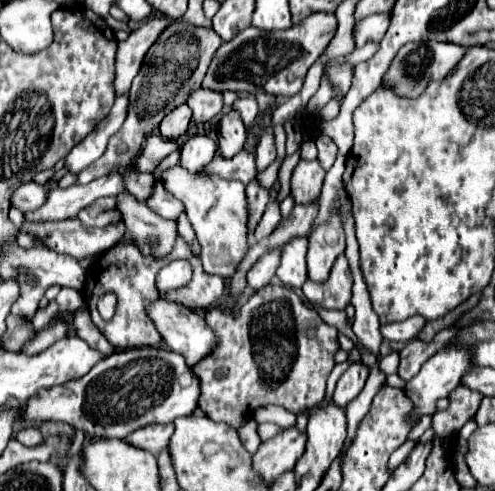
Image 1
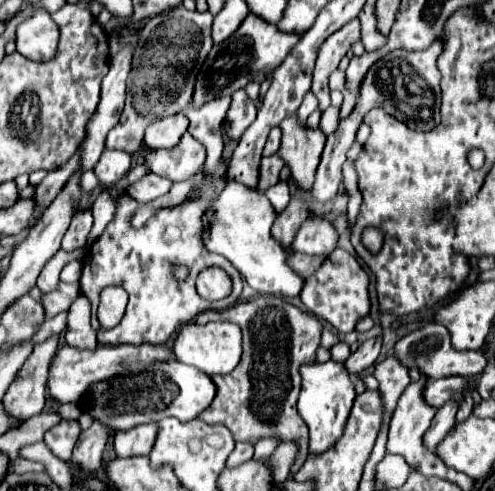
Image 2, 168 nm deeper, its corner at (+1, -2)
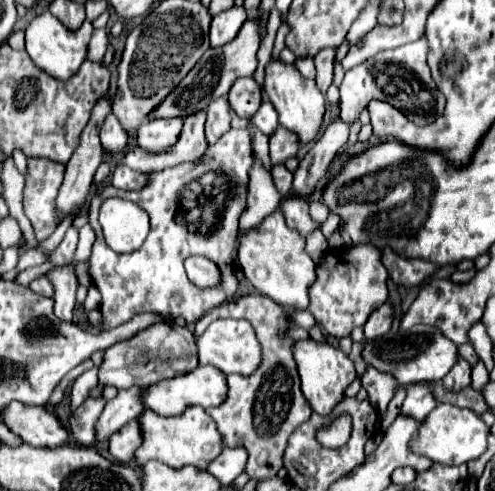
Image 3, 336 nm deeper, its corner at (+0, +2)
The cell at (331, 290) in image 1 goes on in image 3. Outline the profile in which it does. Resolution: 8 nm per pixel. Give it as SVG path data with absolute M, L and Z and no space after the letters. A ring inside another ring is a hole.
M358 244L354 248L346 250L332 250L324 256L324 260L318 264L318 282L310 288L310 314L316 318L316 322L334 338L350 336L350 332L358 326L364 326L370 314L380 308L388 300L388 270L382 264L382 250L370 246L370 244Z

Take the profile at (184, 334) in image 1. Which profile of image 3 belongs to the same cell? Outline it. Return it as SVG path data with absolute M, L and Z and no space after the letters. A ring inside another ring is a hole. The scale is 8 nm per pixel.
M222 318L222 320L212 322L208 330L202 336L198 336L198 358L202 366L210 364L222 370L224 374L250 376L262 364L262 348L256 340L254 328L246 320Z

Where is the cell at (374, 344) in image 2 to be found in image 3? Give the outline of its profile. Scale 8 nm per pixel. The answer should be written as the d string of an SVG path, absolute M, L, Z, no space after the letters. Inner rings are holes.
M386 302L366 322L366 326L364 326L366 338L370 340L370 338L378 338L378 336L386 334L392 328L392 320L394 320L394 308L392 308L390 302Z

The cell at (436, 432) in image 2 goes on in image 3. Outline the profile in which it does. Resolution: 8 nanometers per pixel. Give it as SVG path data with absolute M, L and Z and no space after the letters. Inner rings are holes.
M458 356L454 368L442 378L442 384L448 390L460 390L462 386L470 384L470 372L472 372L472 366L462 356Z

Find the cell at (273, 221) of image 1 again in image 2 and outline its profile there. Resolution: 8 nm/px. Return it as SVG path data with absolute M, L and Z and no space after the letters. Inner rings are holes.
M279 182L277 186L271 186L271 188L265 192L265 196L267 196L267 200L271 202L275 214L281 214L283 208L289 204L289 198L291 198L289 194L291 194L291 192L289 192L287 182Z

